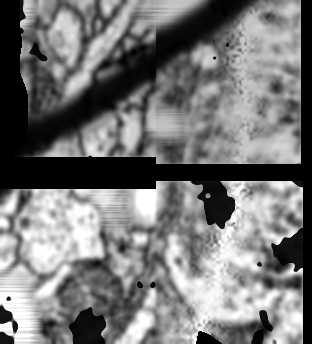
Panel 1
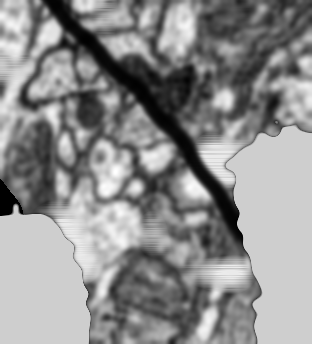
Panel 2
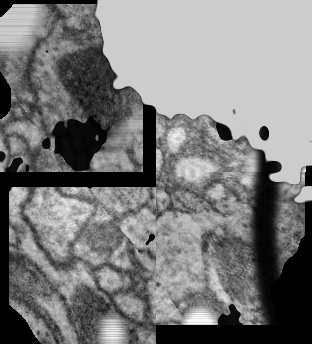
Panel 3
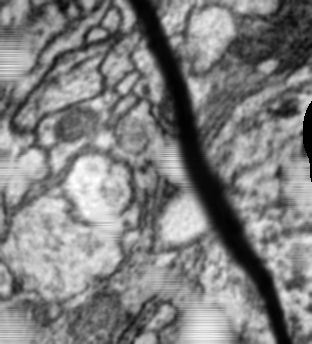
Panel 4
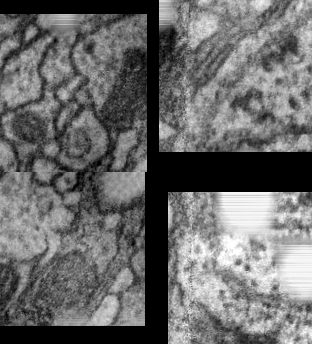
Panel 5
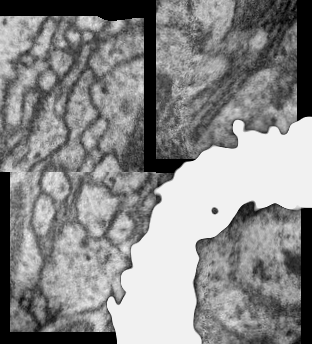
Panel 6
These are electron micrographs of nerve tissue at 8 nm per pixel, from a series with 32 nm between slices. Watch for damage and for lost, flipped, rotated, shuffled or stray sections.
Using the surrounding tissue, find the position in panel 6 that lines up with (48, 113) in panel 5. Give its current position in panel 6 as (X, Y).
(73, 162)

